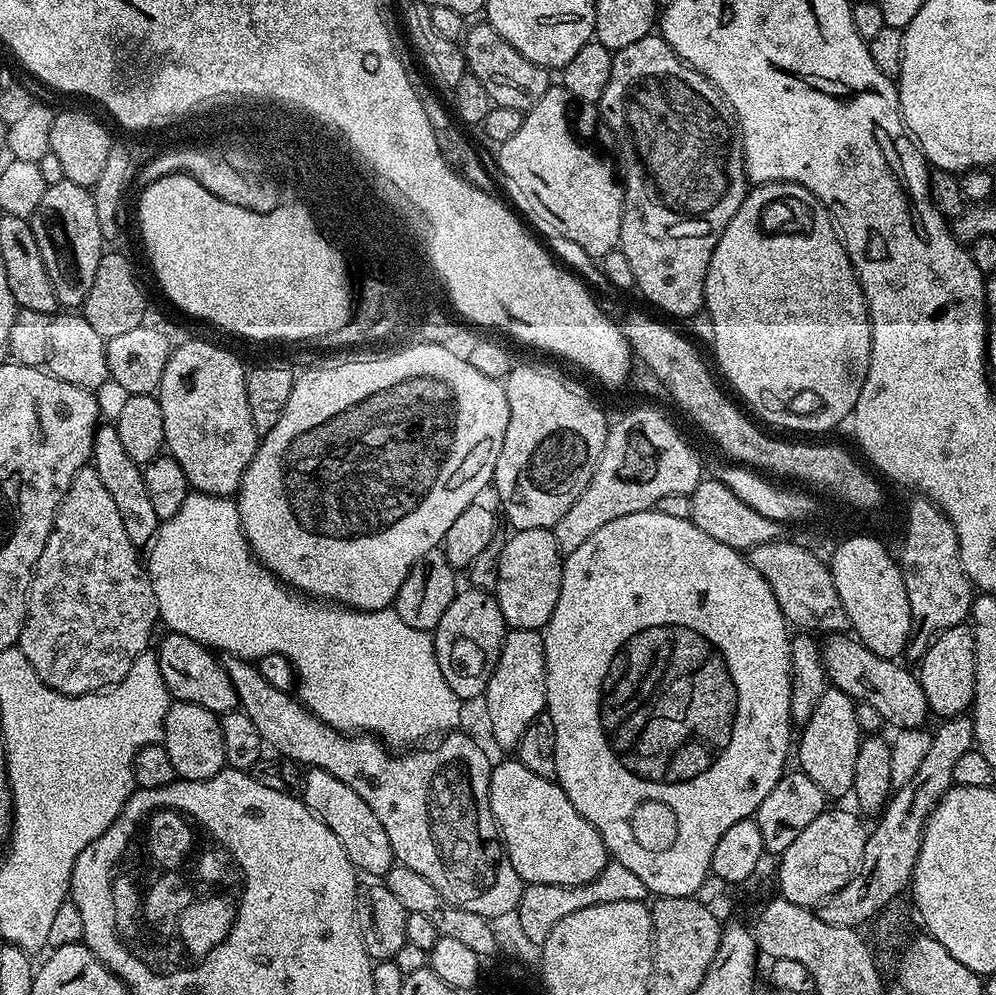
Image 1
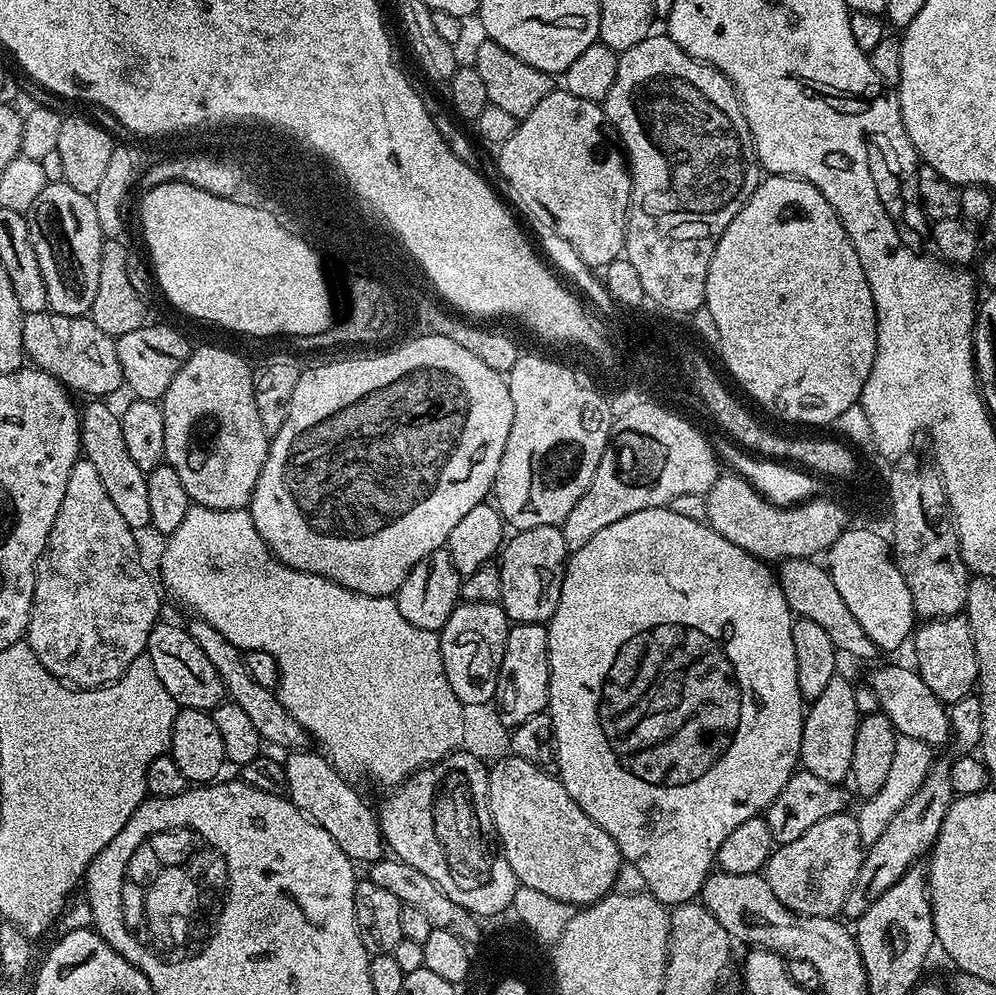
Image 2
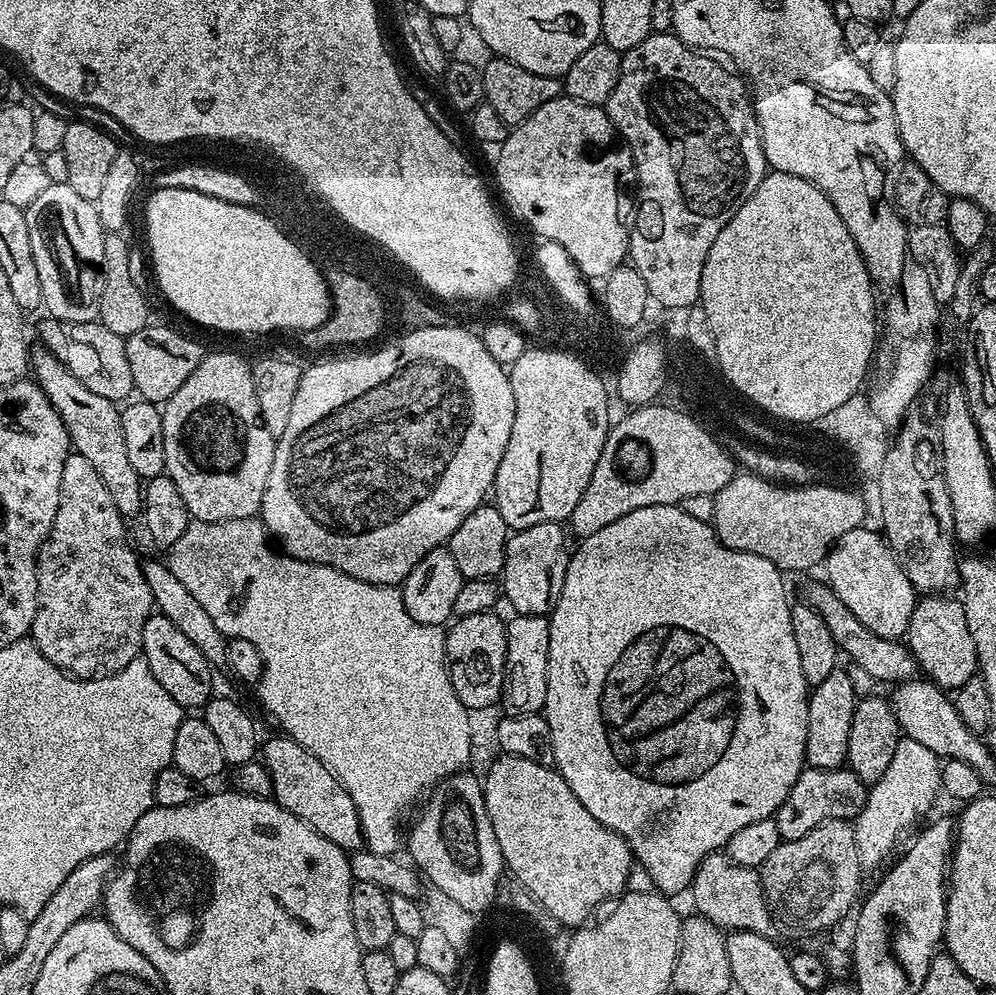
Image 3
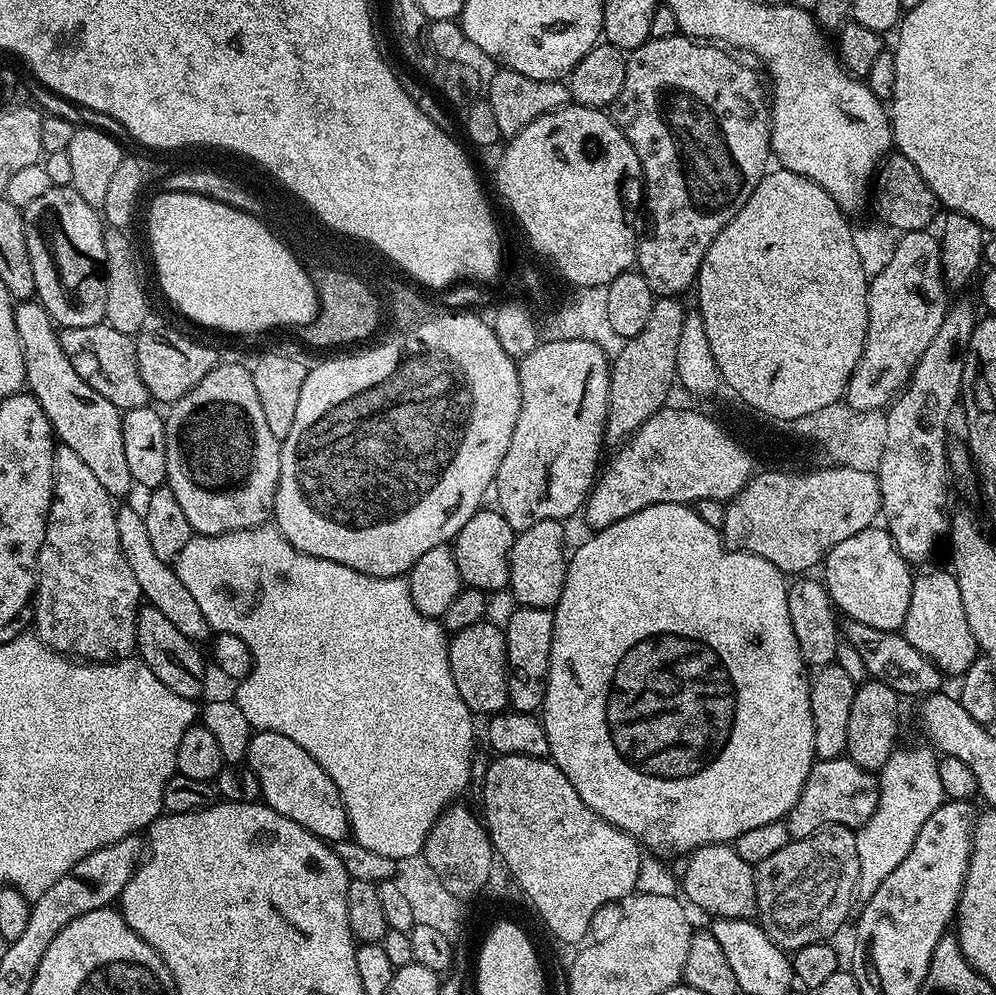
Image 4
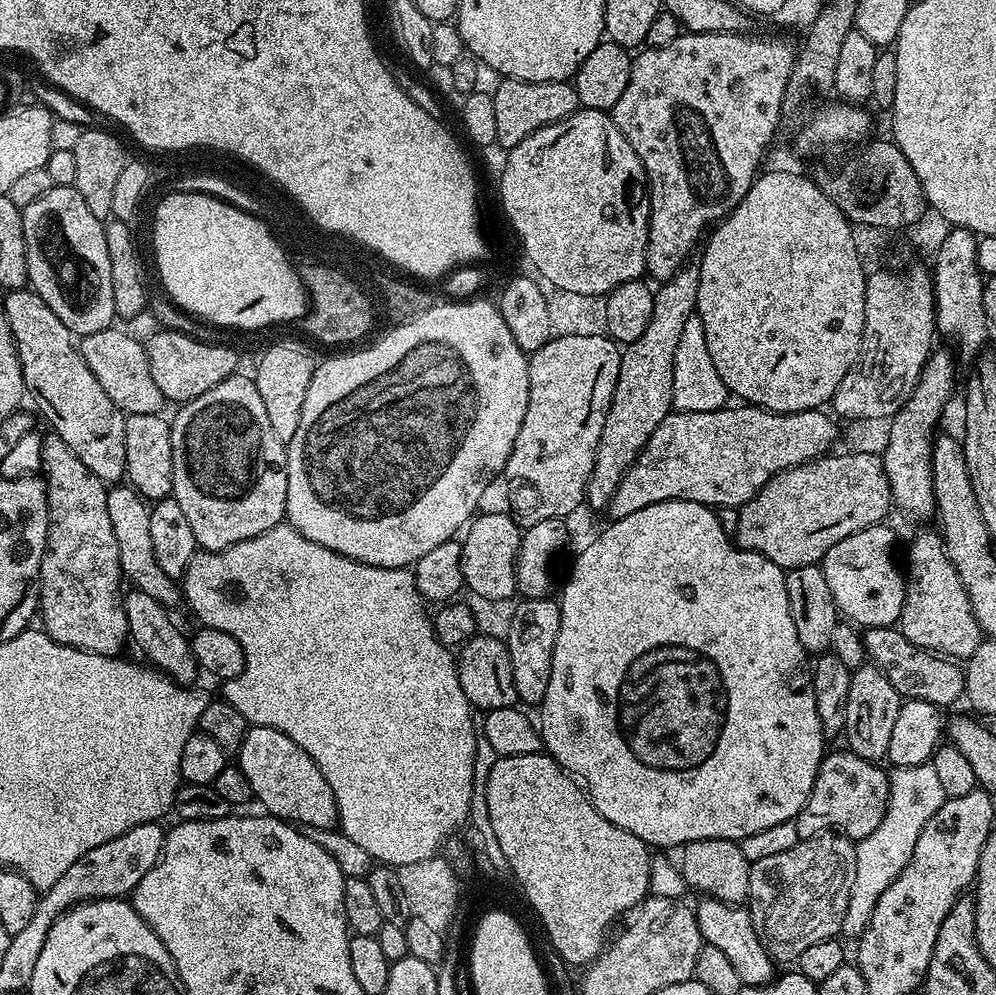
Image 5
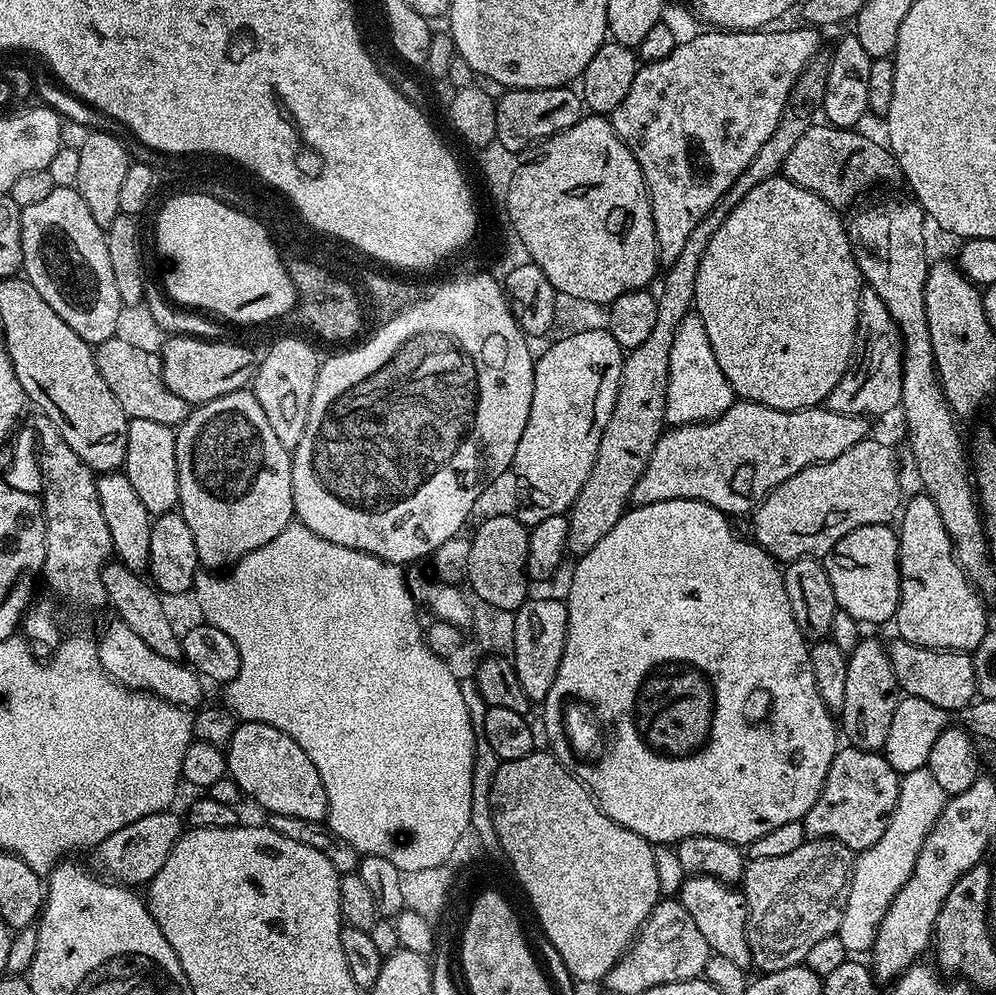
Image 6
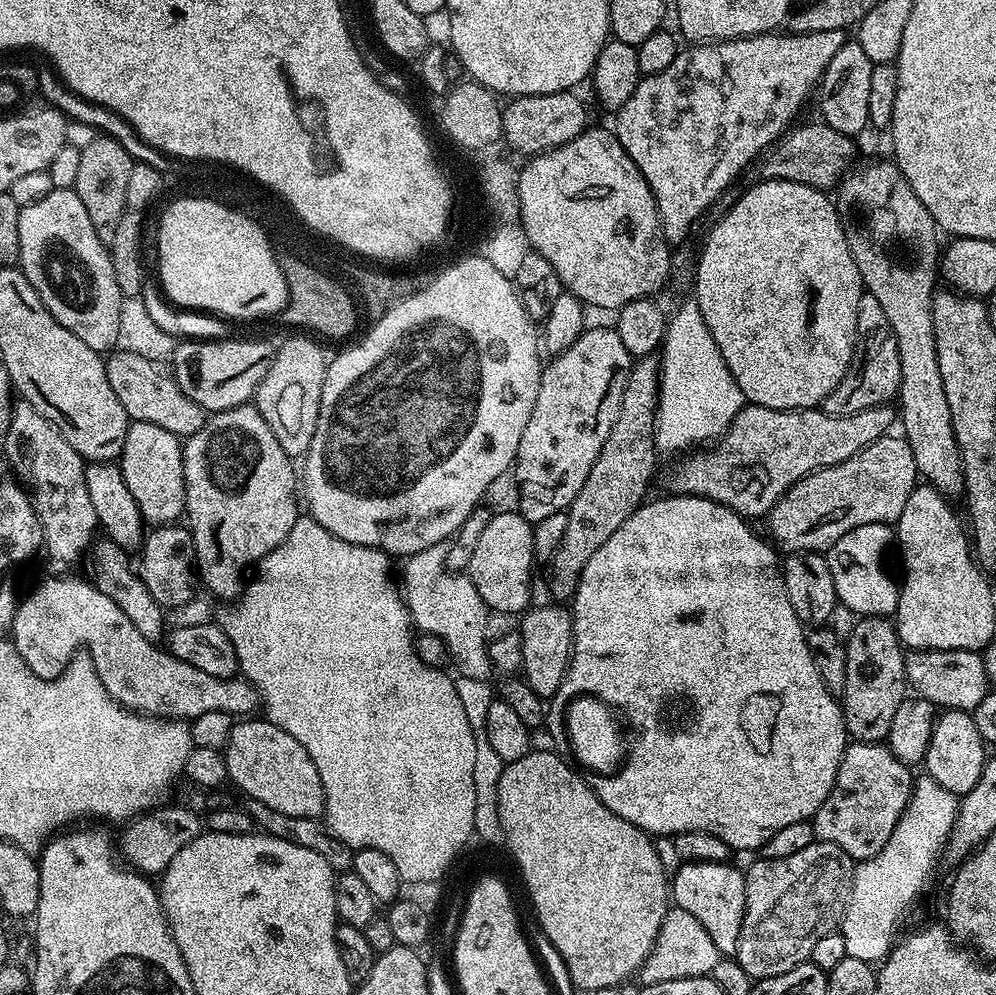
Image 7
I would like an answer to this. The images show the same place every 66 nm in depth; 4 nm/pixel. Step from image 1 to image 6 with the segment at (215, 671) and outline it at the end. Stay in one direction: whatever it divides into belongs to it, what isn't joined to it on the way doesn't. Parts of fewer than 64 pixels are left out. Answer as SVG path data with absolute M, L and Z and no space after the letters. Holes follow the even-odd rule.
M109 562L102 570L102 586L108 595L107 603L110 608L112 604L113 610L116 611L113 613L119 620L126 622L126 626L130 626L130 630L134 630L134 634L138 634L138 638L142 638L142 642L150 646L150 650L171 660L180 660L183 657L181 633L178 628L176 632L175 626L172 625L172 620L164 609L165 601L161 593L141 573L130 571L125 564Z

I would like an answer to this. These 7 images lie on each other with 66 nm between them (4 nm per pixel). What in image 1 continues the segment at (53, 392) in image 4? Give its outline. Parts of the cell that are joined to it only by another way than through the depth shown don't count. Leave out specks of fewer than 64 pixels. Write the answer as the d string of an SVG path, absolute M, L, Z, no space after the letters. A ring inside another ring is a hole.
M104 422L97 427L90 464L95 468L98 478L102 478L110 498L114 498L114 506L122 517L122 527L126 529L126 538L130 538L130 542L137 546L151 545L162 522L158 514L154 514L150 494L146 494L144 469L134 462L134 458L130 458L130 454L126 454L122 441L118 438L115 423Z

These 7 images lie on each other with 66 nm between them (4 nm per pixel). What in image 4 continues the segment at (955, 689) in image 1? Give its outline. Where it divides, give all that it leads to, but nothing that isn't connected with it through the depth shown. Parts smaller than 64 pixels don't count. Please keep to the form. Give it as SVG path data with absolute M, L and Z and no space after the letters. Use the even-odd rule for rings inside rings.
M929 567L927 570L920 570L915 573L912 582L912 593L910 594L910 610L906 610L902 635L930 662L940 669L941 673L948 672L953 678L959 678L978 658L978 649L974 634L970 634L970 622L966 622L966 610L962 610L962 594L958 594L958 582L951 571L940 568Z

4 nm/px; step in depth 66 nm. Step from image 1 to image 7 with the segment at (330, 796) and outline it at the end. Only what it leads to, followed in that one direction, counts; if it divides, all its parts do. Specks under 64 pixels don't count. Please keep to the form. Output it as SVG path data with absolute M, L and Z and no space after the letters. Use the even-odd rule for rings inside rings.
M244 718L233 723L228 744L223 748L228 780L236 783L248 800L262 802L270 810L290 814L294 818L323 817L324 787L310 754L290 738L286 730L274 726L267 718Z

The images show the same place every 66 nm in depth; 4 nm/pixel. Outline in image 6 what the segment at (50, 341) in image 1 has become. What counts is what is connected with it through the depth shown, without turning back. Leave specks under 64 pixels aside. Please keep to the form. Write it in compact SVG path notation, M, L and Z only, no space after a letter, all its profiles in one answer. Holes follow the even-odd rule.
M117 336L95 345L94 351L96 365L102 378L106 378L106 386L110 386L110 394L118 398L118 406L122 406L129 418L146 418L150 422L162 422L173 426L178 426L187 418L190 405L166 386L160 373L159 359L153 353L138 350L137 347L122 342Z

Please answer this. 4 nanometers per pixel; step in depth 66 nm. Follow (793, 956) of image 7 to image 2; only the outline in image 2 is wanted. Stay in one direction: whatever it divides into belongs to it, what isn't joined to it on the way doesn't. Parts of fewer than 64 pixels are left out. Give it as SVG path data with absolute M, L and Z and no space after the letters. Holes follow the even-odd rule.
M847 811L830 814L822 818L822 822L814 822L802 838L779 845L764 865L762 875L770 882L774 898L791 912L799 916L835 917L843 909L846 894L850 894L850 886L854 886L858 878L865 851L855 815Z

